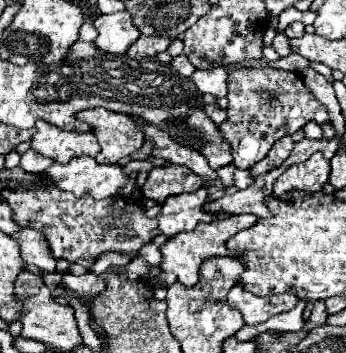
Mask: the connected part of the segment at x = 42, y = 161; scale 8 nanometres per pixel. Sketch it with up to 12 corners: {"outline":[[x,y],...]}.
{"outline":[[28,149],[18,163],[20,169],[40,175],[52,165],[52,159]]}

